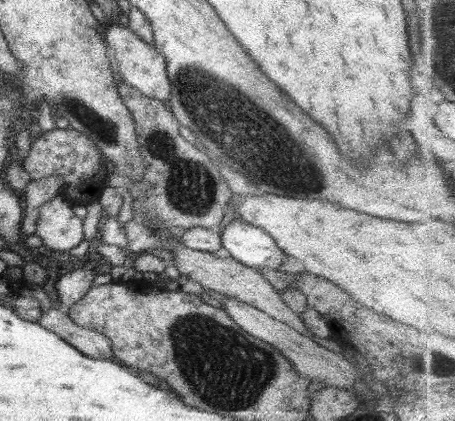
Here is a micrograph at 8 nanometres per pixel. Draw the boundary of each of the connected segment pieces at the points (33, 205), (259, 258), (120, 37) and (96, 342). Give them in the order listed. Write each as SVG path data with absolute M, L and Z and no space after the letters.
M56 174L41 180L29 180L23 192L25 216L20 222L21 233L26 234L27 237L34 234L38 208L43 206L50 198L55 198L55 195L59 194L60 186L61 181Z
M232 219L227 222L220 232L220 244L229 252L231 258L252 269L267 267L276 270L280 265L283 253L262 228L247 224L241 219Z
M120 24L108 27L101 37L107 44L111 59L119 66L117 74L122 78L122 82L136 88L143 96L167 104L171 87L167 80L163 55L157 52L154 46L139 40L128 27Z
M57 306L41 314L36 323L87 358L109 358L111 360L109 340L101 334L77 326L69 319L67 312Z

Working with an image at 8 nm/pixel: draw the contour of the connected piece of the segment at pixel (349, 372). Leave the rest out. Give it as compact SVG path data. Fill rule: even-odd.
M228 296L224 297L225 300L221 304L231 320L245 333L265 342L265 344L269 344L269 346L277 350L281 357L285 357L291 363L293 370L297 374L303 378L308 378L311 382L323 383L325 388L336 387L337 389L352 391L355 378L360 376L359 368L354 362L347 361L339 353L329 352L329 350L322 348L316 342L311 341L310 338L297 334L295 330L288 328L286 324L270 318L260 310L253 308L253 306Z

